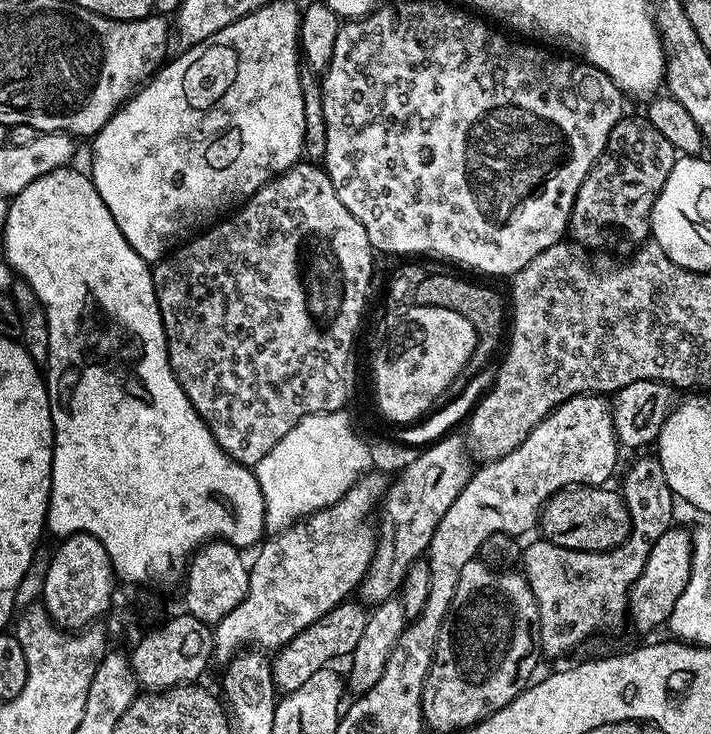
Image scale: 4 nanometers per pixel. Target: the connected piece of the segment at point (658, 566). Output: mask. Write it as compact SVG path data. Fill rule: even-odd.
M673 526L654 542L650 550L650 558L646 558L646 566L642 566L642 574L628 591L628 616L630 624L640 632L648 632L651 628L667 625L670 614L682 598L682 590L686 590L686 582L690 582L692 537L689 529Z

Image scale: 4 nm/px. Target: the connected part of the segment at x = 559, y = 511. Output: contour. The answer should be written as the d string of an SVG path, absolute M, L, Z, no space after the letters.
M573 486L555 492L540 511L538 532L549 540L570 550L579 552L608 552L624 544L632 533L630 510L623 495L612 486Z

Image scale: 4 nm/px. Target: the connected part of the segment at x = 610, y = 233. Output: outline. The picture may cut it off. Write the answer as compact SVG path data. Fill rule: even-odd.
M622 118L610 130L610 138L602 150L600 157L594 162L594 166L586 174L582 186L576 195L576 201L572 207L570 221L570 236L575 243L583 244L585 249L592 248L620 248L623 244L639 246L649 239L652 207L662 190L666 186L666 178L670 178L670 170L676 164L678 153L647 119L628 120Z

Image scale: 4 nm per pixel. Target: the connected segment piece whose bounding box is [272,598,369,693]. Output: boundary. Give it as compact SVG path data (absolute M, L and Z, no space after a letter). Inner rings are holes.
M349 598L330 610L318 622L314 622L302 634L295 636L286 647L279 649L272 660L272 673L277 689L281 693L298 690L318 670L329 667L339 656L351 657L354 646L362 639L366 630L369 609L363 603Z

